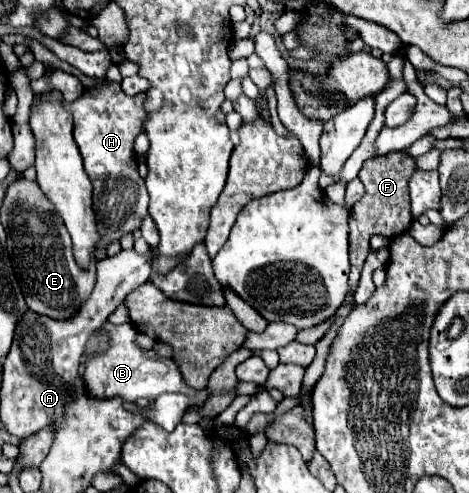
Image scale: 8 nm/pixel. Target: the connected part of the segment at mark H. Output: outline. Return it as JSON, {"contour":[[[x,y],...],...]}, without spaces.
{"contour":[[[104,80],[98,86],[86,88],[84,94],[72,104],[66,104],[74,118],[74,140],[80,148],[84,170],[94,184],[94,212],[100,230],[98,260],[106,258],[106,246],[112,240],[140,228],[144,216],[148,214],[148,192],[138,174],[132,148],[136,136],[144,130],[144,100],[146,94],[126,96],[120,84]]]}

